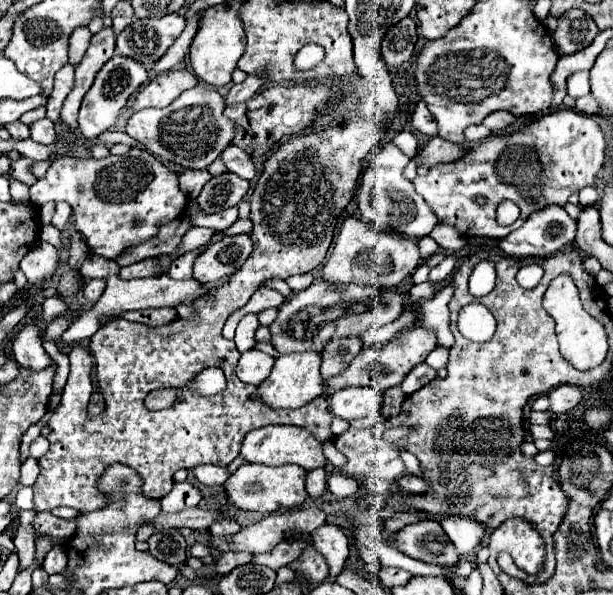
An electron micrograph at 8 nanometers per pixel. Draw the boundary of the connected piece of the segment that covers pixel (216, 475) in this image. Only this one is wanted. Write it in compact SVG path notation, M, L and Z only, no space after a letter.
M197 466L195 468L195 478L201 484L207 486L215 486L215 484L223 484L229 478L229 470L225 466Z

